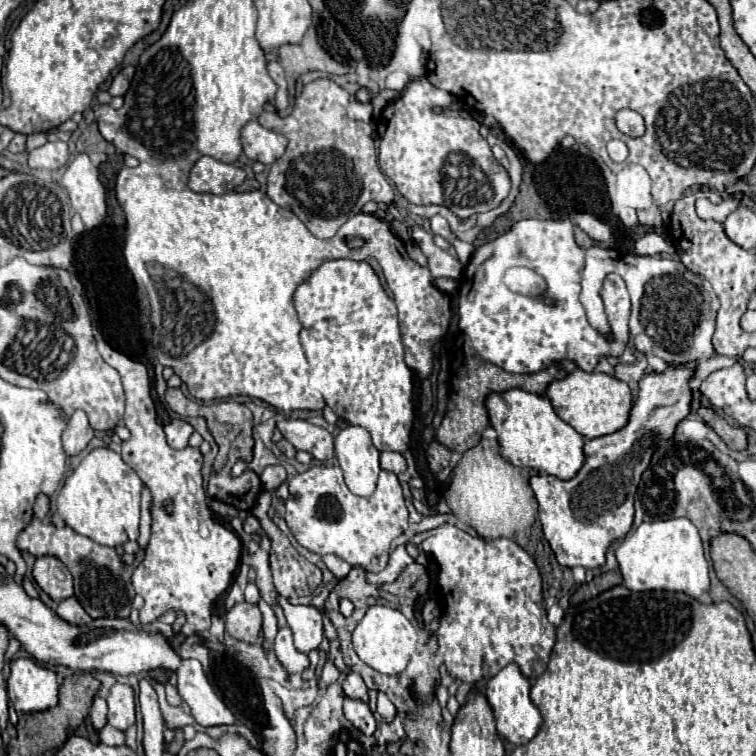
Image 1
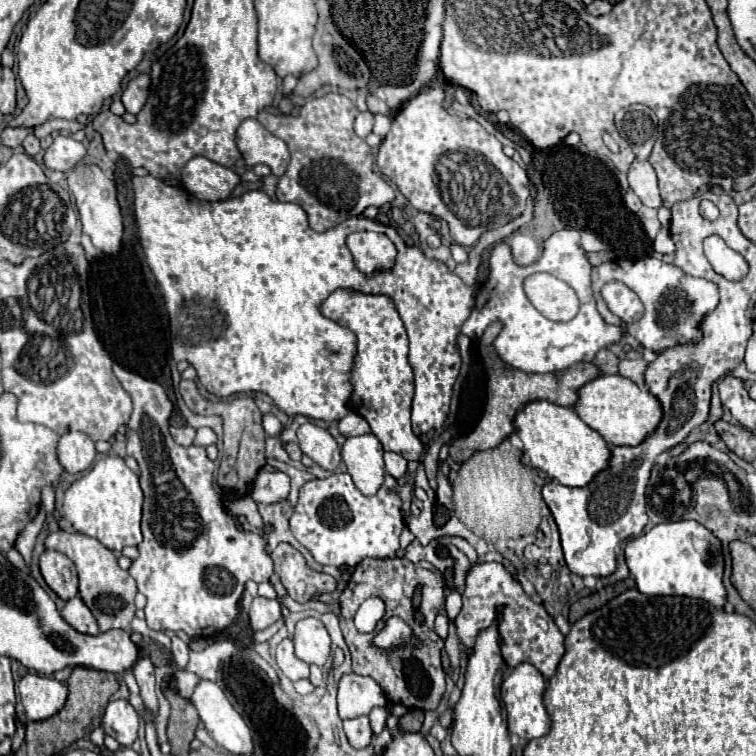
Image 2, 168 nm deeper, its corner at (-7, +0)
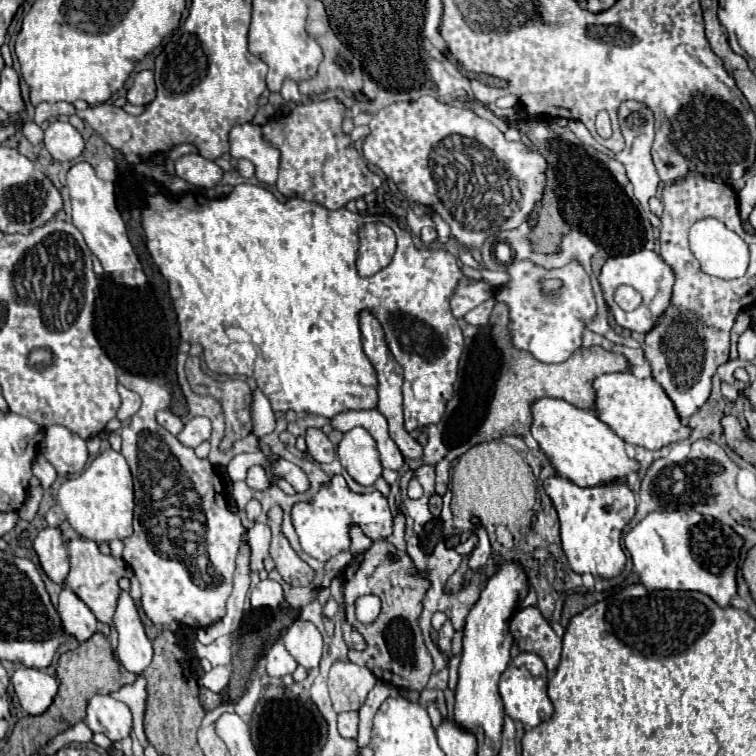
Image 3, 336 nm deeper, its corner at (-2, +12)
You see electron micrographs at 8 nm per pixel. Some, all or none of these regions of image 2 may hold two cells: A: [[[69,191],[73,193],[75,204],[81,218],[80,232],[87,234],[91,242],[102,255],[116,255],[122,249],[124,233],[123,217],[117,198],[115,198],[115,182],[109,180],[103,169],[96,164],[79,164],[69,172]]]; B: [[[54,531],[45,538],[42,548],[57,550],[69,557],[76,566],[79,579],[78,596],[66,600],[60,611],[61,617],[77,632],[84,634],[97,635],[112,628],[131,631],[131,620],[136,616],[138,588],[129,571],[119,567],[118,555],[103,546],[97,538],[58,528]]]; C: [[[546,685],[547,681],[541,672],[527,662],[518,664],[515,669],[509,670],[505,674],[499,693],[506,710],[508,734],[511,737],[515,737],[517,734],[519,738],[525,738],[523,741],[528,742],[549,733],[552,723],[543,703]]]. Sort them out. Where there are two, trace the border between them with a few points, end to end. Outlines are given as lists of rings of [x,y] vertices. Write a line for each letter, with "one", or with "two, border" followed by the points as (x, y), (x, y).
A: one
B: two, border (79, 594), (96, 620), (100, 631)
C: one

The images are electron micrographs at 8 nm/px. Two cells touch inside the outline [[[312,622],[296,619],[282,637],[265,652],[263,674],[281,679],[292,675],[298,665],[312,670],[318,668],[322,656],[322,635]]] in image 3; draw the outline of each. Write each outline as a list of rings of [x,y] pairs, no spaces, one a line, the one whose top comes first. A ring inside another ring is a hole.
[[[296,619],[280,638],[296,663],[312,670],[318,668],[322,656],[322,635],[312,622]]]
[[[280,638],[267,649],[265,657],[263,668],[266,668],[266,670],[263,671],[263,674],[269,676],[269,678],[281,679],[283,676],[292,675],[299,665],[289,654],[288,649],[284,647]]]

